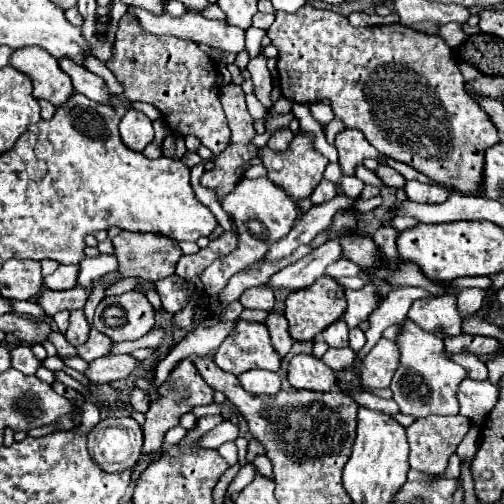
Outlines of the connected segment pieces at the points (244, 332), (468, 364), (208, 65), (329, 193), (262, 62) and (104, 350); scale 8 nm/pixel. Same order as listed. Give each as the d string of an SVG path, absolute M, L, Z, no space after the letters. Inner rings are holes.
M238 320L236 328L216 350L214 362L224 372L240 376L252 368L278 372L282 358L278 352L274 352L266 324Z
M446 352L446 356L448 356L452 362L464 366L466 372L468 372L468 376L470 376L472 380L486 380L486 378L488 378L486 364L484 364L482 360L478 360L478 356L472 356L472 354L448 354L448 352Z
M124 14L116 30L112 60L108 60L106 66L124 86L124 96L130 102L140 100L156 106L172 132L196 136L214 156L228 146L230 128L218 98L216 64L196 42L176 36L154 36L144 32L134 16Z
M322 180L322 182L314 188L310 200L312 200L312 204L322 204L322 202L332 200L334 196L336 196L336 184L332 184L332 182L328 182L328 180Z
M260 54L260 56L256 56L254 60L250 60L248 72L250 72L252 82L254 82L254 94L256 94L256 98L264 104L266 110L270 110L274 102L272 102L272 98L270 98L272 78L270 78L268 68L266 68L266 58Z
M96 328L90 330L90 338L86 340L86 344L78 346L78 356L86 362L92 362L94 358L100 358L100 356L106 356L110 354L110 348L112 348L112 340L108 340L108 336L96 332Z

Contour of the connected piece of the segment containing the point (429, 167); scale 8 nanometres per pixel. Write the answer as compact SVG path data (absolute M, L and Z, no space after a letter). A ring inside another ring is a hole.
M302 6L298 12L294 14L286 14L286 12L276 12L276 20L268 30L268 36L272 38L272 44L278 48L278 76L280 76L280 88L284 98L288 98L290 102L302 102L302 104L312 104L312 102L320 102L322 96L326 96L332 102L332 110L334 116L340 118L344 122L346 128L358 128L360 132L364 132L366 140L382 154L404 162L412 168L416 168L418 172L422 172L424 176L428 176L430 180L434 180L436 184L442 184L444 188L452 190L452 192L460 192L466 196L480 196L480 176L484 170L484 152L486 148L490 148L492 144L500 142L500 136L496 132L496 126L488 120L488 114L472 100L472 96L464 90L464 78L456 66L456 60L452 56L452 48L442 40L442 38L434 38L434 36L426 36L422 32L416 32L404 24L390 24L390 26L370 26L370 28L354 28L350 26L350 22L330 10L318 10L312 6Z

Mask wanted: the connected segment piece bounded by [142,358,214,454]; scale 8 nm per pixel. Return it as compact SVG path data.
M188 358L180 360L174 366L174 370L170 372L168 380L164 384L156 386L156 392L158 392L158 398L150 402L150 408L146 412L146 422L142 426L142 430L144 430L144 448L142 448L142 452L144 454L150 454L150 452L156 452L156 450L162 448L166 432L170 428L178 426L182 414L190 412L194 406L202 406L202 404L212 404L214 402L214 390L204 382L200 372L196 370L196 366Z

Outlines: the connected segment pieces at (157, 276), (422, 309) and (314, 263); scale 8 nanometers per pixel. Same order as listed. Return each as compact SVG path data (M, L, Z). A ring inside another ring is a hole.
M120 232L116 238L112 238L114 244L114 256L118 260L118 274L120 278L138 278L138 292L146 294L148 290L156 290L154 282L162 280L166 276L172 276L176 270L176 264L182 256L182 250L176 240L168 240L160 234L134 234L134 232Z
M438 296L430 300L416 300L408 312L408 320L416 322L426 332L438 338L462 334L462 320L456 310L456 296Z
M330 240L326 244L322 244L320 248L312 250L308 256L304 256L302 260L298 260L292 266L286 266L284 270L280 270L278 274L274 274L268 282L270 288L292 288L292 290L300 290L310 286L316 278L320 278L326 270L328 264L336 262L342 256L340 252L340 242L338 240Z

